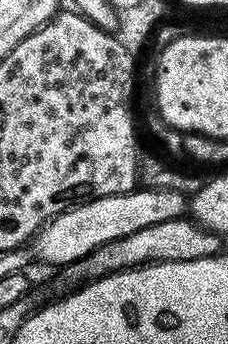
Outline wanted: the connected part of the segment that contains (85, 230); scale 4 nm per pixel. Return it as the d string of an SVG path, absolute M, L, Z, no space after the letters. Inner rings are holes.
M137 187L128 193L115 193L99 197L93 201L81 201L66 212L53 217L45 223L30 242L32 253L48 265L63 267L90 255L98 247L134 231L143 231L145 227L154 227L154 223L167 223L170 219L185 216L190 201L187 196L171 189L151 189Z

